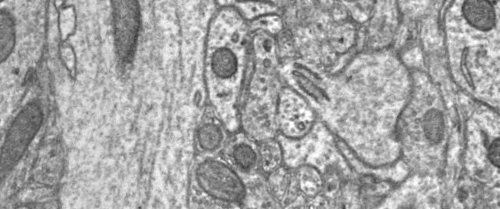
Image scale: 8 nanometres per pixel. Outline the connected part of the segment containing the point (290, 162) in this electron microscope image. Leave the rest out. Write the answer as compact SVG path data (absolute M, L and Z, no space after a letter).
M319 119L302 138L289 138L278 132L275 137L282 150L283 166L296 171L303 165L310 165L324 175L327 170L335 169L343 182L359 182L358 175L349 165L336 145L336 136Z

